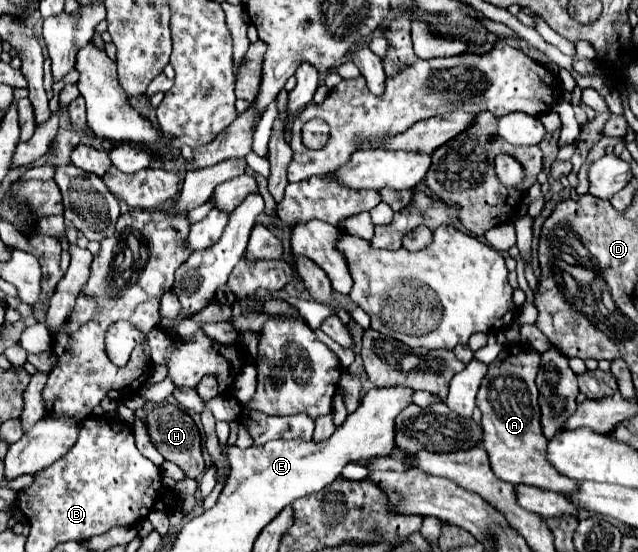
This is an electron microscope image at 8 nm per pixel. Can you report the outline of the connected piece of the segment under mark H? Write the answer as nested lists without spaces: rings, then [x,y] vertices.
[[[161,403],[155,405],[153,411],[149,411],[149,415],[145,417],[147,423],[147,431],[151,433],[151,439],[157,447],[157,451],[171,463],[179,465],[187,477],[199,477],[205,471],[205,461],[201,455],[201,437],[197,431],[197,425],[193,423],[193,419],[177,405],[173,403]]]

